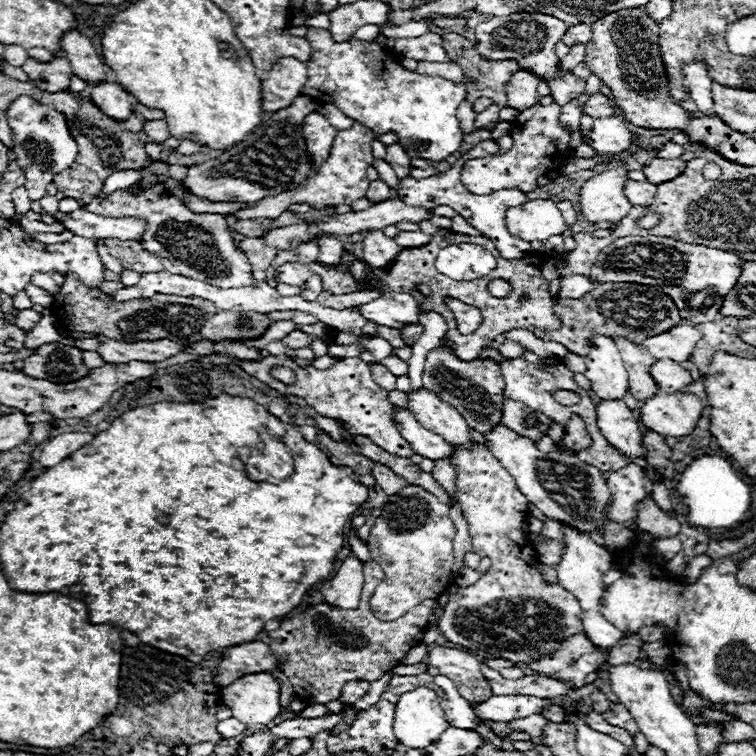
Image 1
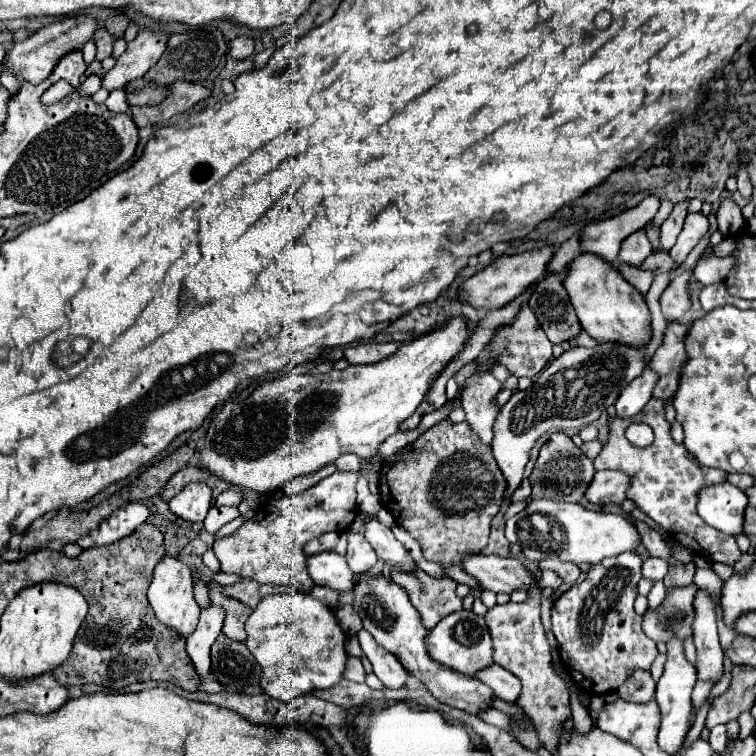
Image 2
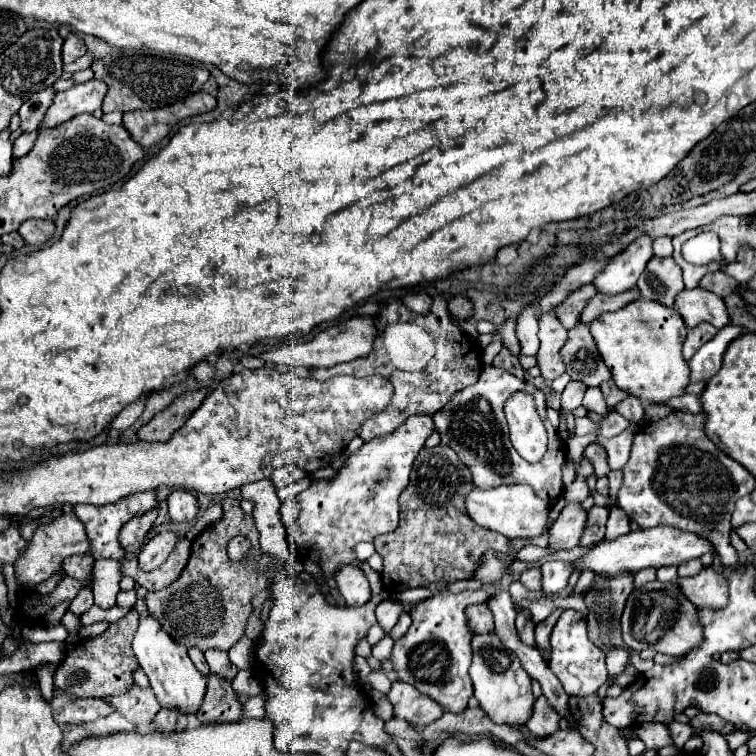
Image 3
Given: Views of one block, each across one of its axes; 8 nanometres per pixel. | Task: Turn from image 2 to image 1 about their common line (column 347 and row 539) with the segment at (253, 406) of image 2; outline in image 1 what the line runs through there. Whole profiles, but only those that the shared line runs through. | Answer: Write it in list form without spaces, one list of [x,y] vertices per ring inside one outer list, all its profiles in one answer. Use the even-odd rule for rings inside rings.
[[[410,484],[388,498],[368,536],[372,560],[384,570],[384,580],[370,598],[370,608],[378,620],[392,622],[422,600],[436,600],[446,590],[454,566],[454,534],[456,526],[448,506],[438,502],[438,498],[424,488]]]

